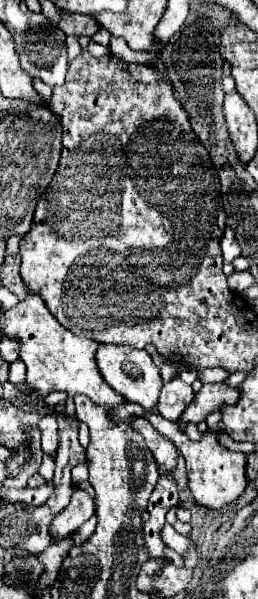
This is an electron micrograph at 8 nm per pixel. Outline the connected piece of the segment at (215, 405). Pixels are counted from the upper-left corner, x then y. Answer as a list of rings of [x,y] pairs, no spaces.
[[[203,384],[203,388],[195,394],[193,402],[185,408],[185,414],[179,418],[179,430],[185,424],[203,422],[213,410],[219,410],[223,404],[235,404],[239,398],[239,388],[229,388],[221,384]]]

